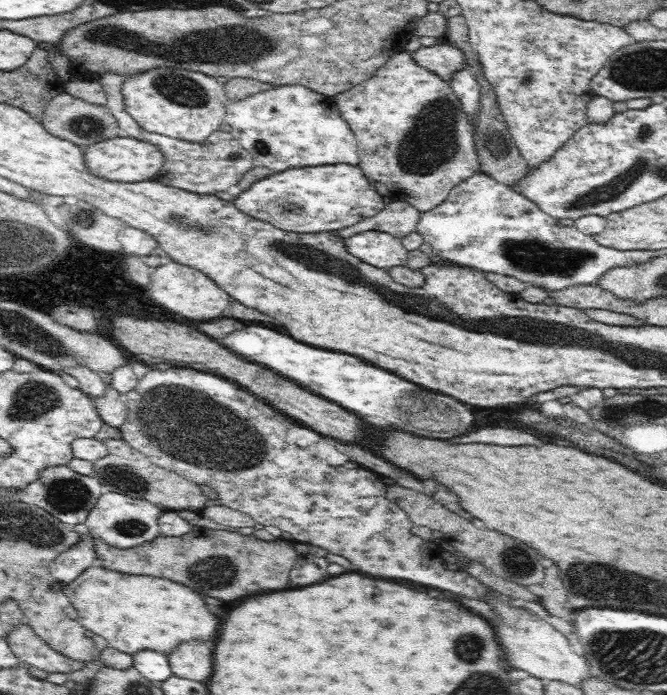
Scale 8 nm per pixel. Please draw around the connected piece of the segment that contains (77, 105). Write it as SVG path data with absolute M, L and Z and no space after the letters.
M64 90L47 104L40 121L52 135L62 140L69 140L82 148L118 137L121 132L115 116L109 111L108 107L90 104L69 95Z

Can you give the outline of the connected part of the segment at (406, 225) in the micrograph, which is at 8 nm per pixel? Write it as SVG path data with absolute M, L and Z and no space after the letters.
M393 200L374 215L376 230L403 239L417 231L420 211L404 201Z

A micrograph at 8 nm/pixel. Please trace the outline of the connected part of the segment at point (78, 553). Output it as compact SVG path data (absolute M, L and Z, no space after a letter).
M77 524L73 525L73 529L81 540L78 540L76 547L59 555L49 567L52 578L59 585L74 582L86 568L92 568L92 562L96 560L95 540L92 540L94 536L90 533L89 528L86 524Z

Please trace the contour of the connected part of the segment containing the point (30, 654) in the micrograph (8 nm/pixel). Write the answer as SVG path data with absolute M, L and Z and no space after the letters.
M25 621L21 622L16 631L8 634L7 643L22 664L35 666L49 674L52 672L69 674L86 666L84 662L76 662L54 651Z

